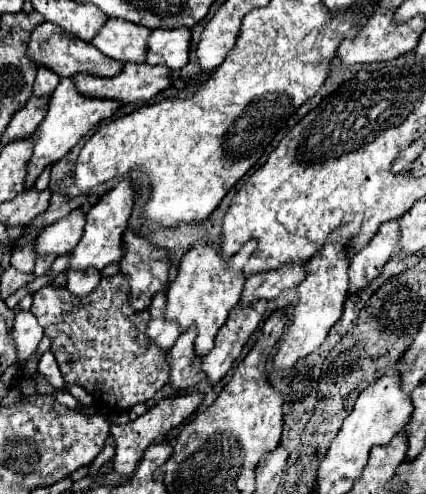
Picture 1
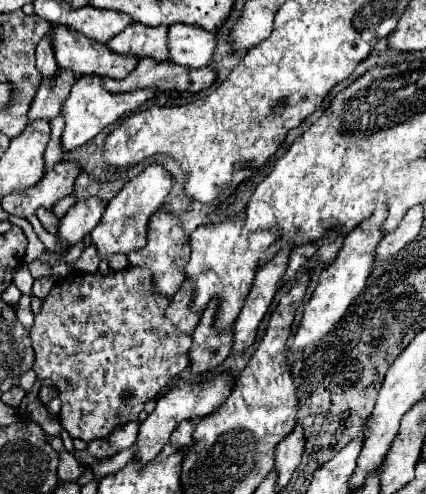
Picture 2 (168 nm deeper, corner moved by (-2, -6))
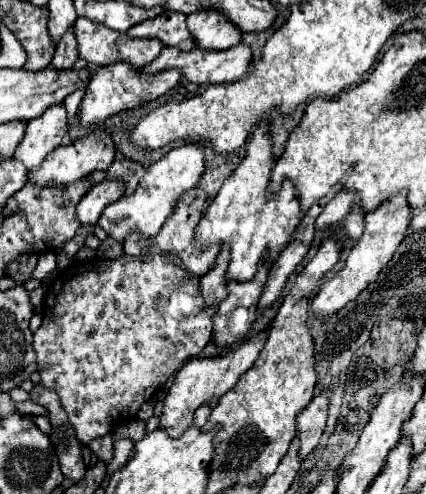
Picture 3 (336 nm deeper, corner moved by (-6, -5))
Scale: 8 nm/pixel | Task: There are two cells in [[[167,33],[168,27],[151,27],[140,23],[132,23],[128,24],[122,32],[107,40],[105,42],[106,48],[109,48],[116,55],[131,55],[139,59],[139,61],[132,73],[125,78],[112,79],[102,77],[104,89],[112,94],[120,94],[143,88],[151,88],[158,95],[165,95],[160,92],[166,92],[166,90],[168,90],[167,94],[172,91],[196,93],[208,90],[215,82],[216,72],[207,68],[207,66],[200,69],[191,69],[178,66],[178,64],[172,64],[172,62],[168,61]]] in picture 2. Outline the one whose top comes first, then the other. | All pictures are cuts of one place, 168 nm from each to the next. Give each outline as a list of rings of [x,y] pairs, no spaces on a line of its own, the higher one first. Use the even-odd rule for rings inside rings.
[[[132,23],[107,40],[105,46],[116,55],[131,55],[136,59],[152,58],[156,62],[165,62],[168,61],[167,33],[168,27]]]
[[[152,58],[139,59],[138,65],[122,79],[112,79],[108,77],[102,77],[102,82],[105,90],[112,94],[120,94],[125,92],[132,92],[143,88],[151,88],[155,90],[158,95],[165,95],[160,92],[171,93],[172,91],[187,91],[189,93],[201,92],[202,90],[208,90],[209,87],[215,82],[216,72],[204,66],[200,69],[185,68],[184,66],[178,66],[178,64],[172,64],[170,61],[156,62]]]

